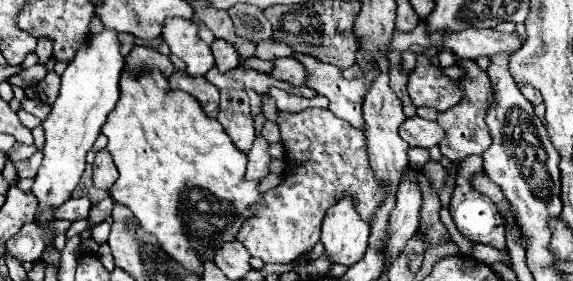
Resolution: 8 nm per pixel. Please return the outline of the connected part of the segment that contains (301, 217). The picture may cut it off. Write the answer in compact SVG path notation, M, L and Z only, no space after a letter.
M308 108L298 114L280 112L276 122L286 150L286 178L280 186L264 194L264 206L258 206L256 214L248 218L236 234L236 240L240 240L252 256L262 258L264 264L288 264L304 256L306 248L318 242L322 206L334 206L338 198L350 194L362 220L370 222L386 196L370 170L362 130L336 118L328 108Z

